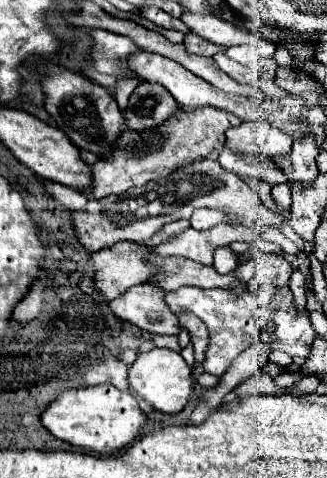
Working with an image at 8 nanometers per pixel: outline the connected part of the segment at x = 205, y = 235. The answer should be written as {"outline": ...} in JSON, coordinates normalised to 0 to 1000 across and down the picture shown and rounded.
{"outline":[[[657,471],[633,483],[602,483],[578,475],[554,487],[554,496],[535,496],[517,508],[498,508],[474,517],[480,533],[554,533],[615,554],[651,554],[651,529],[664,517],[700,513],[719,496],[719,475],[706,471]]]}

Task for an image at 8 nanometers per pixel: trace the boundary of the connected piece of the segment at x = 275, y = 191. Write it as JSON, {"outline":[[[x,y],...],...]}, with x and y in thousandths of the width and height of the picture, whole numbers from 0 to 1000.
{"outline":[[[878,383],[835,387],[829,412],[841,416],[847,433],[865,433],[865,441],[890,441],[890,391]]]}

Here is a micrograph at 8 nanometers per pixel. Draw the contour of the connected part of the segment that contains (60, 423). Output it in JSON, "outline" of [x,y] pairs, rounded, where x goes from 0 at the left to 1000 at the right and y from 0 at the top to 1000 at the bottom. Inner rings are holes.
{"outline":[[[291,805],[193,818],[144,851],[125,881],[174,918],[217,927],[223,935],[284,944],[291,952],[358,952],[419,918],[431,893],[450,889],[450,868],[425,856],[419,835],[401,822],[339,805]]]}

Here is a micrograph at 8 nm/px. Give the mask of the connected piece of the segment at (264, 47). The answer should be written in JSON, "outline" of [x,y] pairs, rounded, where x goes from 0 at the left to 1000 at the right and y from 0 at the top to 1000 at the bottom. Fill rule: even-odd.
{"outline":[[[563,21],[554,42],[581,59],[581,63],[664,94],[688,94],[688,98],[706,98],[706,94],[774,94],[786,103],[792,115],[804,119],[835,119],[841,115],[841,103],[847,94],[804,82],[798,73],[737,56],[737,52],[719,52],[719,48],[700,48],[676,44],[642,31],[587,29],[575,21]]]}

